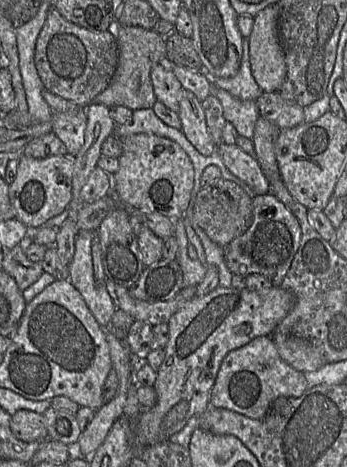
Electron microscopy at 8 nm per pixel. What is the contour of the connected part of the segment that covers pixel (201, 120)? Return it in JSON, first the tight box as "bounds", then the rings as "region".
{"bounds":[178,88,217,156],"region":[[[184,88],[180,95],[178,115],[182,124],[181,131],[191,144],[204,156],[215,153],[217,146],[209,134],[201,101]]]}

